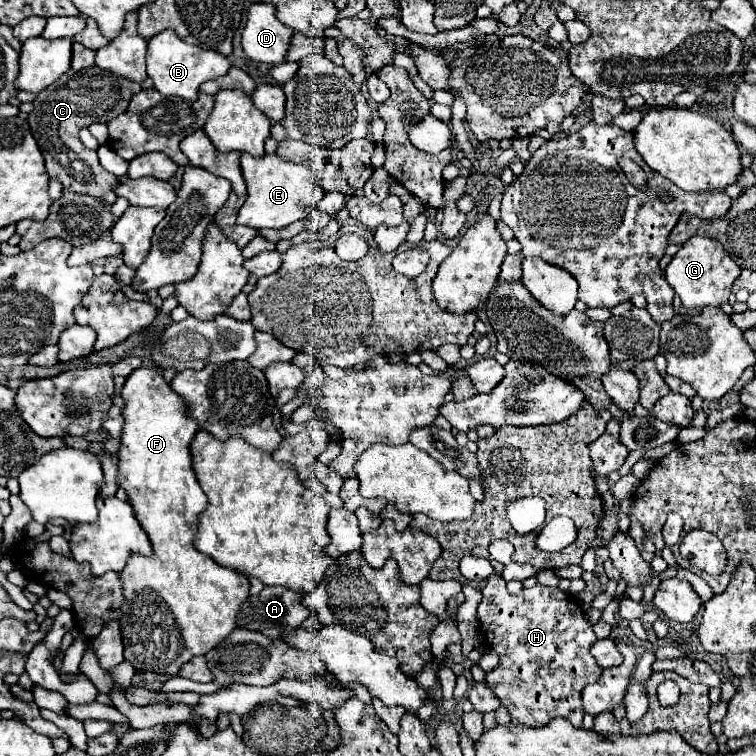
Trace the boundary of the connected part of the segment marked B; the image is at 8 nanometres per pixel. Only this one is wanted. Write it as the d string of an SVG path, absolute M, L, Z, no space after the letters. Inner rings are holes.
M164 30L162 34L148 40L146 72L152 78L154 88L164 96L180 96L186 100L196 100L200 84L212 78L220 78L228 70L230 70L230 62L226 56L214 50L202 50L198 46L190 46L182 42L172 30Z

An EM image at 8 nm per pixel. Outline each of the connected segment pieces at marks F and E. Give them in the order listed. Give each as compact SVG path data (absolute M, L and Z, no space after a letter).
M144 364L130 374L122 388L122 398L126 406L122 410L124 428L120 436L116 484L126 490L136 520L152 544L152 556L132 554L120 572L124 604L118 622L124 640L124 658L140 672L178 676L182 664L198 654L206 654L236 628L234 618L238 616L238 606L248 598L250 580L236 570L216 564L192 544L198 530L198 514L206 508L206 496L196 482L190 456L190 442L198 432L198 422L186 414L182 398L174 394L162 378L162 372L152 364Z
M242 154L240 164L248 190L248 198L238 212L238 224L242 226L256 230L286 228L288 224L306 218L324 196L324 190L318 190L318 184L314 182L314 178L310 178L310 170L306 170L306 166L282 162L276 154L266 154L262 158Z

